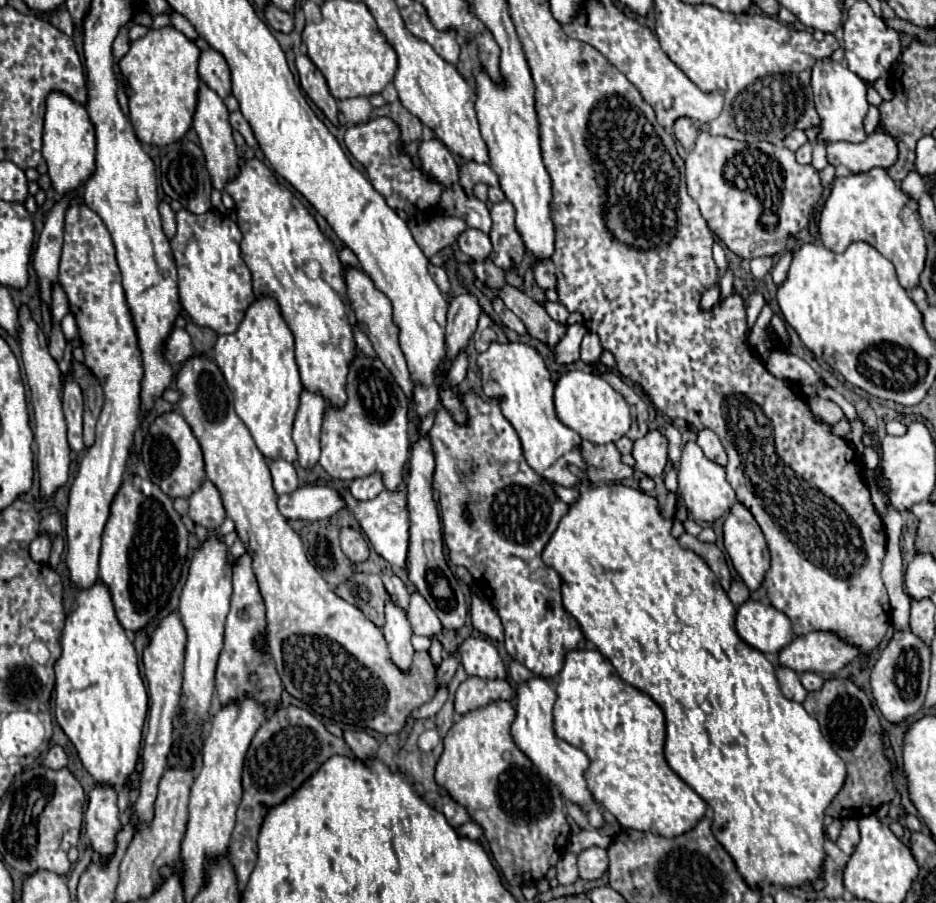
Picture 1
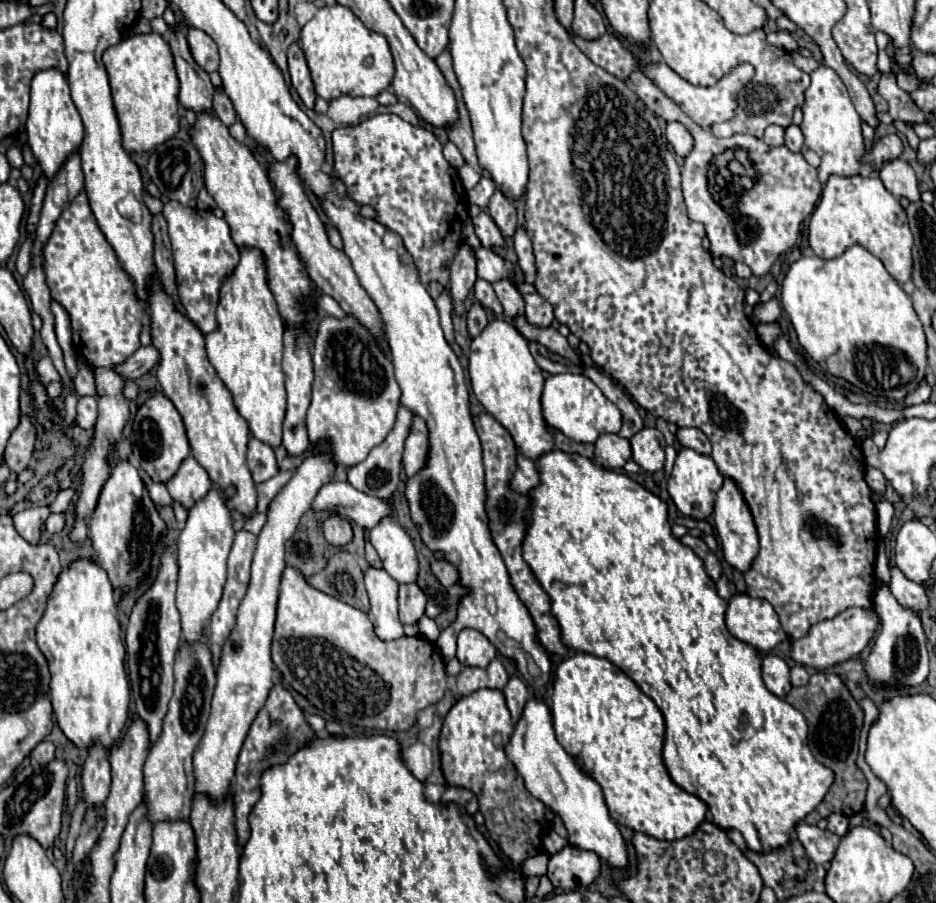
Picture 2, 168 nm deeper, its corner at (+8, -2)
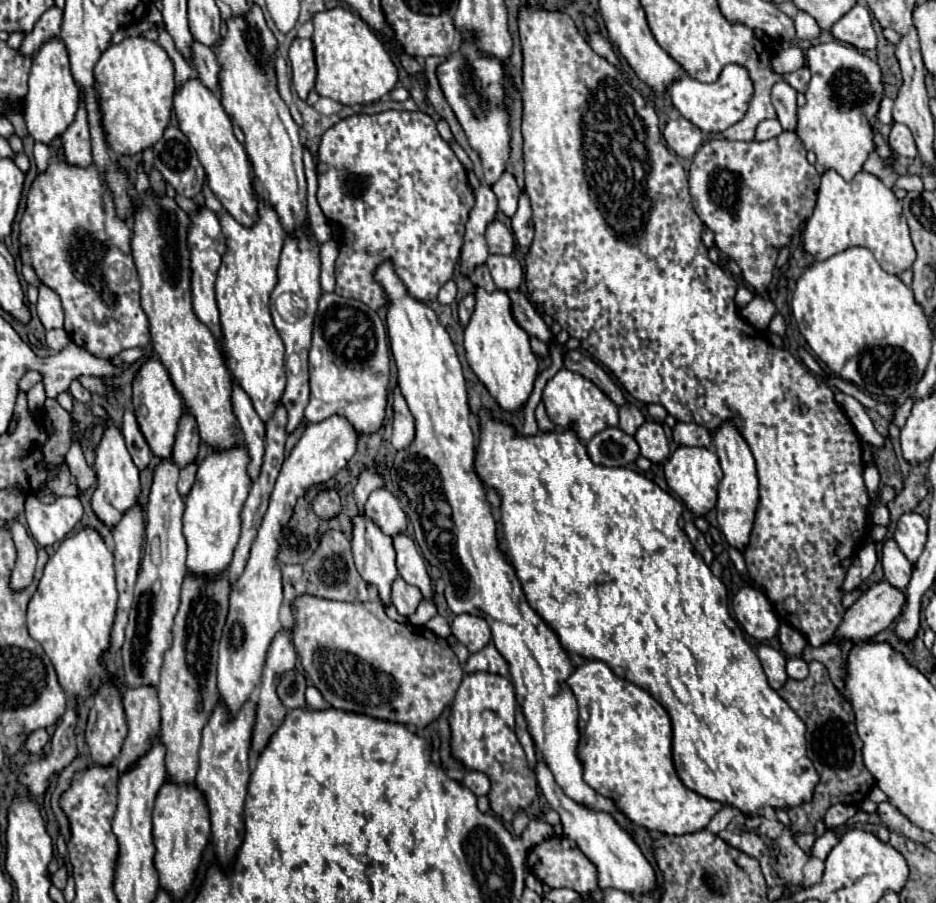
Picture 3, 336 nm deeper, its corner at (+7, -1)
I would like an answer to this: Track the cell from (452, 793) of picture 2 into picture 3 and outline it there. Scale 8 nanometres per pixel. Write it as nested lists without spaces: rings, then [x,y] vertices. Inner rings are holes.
[[[469,771],[463,781],[461,781],[463,787],[471,789],[477,797],[483,797],[489,793],[489,779],[485,773],[479,773],[479,771]]]

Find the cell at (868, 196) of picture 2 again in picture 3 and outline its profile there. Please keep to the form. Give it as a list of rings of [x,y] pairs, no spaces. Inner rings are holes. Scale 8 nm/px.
[[[827,171],[821,177],[815,211],[803,229],[803,247],[817,261],[825,261],[855,245],[867,247],[891,275],[901,275],[915,261],[909,227],[893,191],[879,177],[865,171],[857,173],[851,181],[843,181],[835,171]]]

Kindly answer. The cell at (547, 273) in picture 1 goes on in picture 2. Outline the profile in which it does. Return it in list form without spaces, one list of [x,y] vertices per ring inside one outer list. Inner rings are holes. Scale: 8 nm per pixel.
[[[518,226],[518,230],[514,232],[512,240],[514,240],[514,250],[516,250],[516,256],[518,256],[520,268],[522,268],[524,276],[526,276],[526,282],[532,284],[532,282],[534,282],[534,276],[536,276],[534,254],[532,254],[532,242],[530,242],[530,238],[526,236],[526,230],[524,230],[522,226]]]

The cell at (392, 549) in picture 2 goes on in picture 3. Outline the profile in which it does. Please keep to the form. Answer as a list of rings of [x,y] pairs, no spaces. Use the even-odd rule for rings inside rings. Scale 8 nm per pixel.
[[[397,533],[397,535],[393,535],[393,547],[397,553],[399,573],[405,573],[407,583],[417,585],[421,589],[421,593],[425,595],[425,599],[431,599],[431,579],[427,575],[425,561],[423,561],[421,553],[417,551],[415,541],[411,537],[407,537],[405,533]]]

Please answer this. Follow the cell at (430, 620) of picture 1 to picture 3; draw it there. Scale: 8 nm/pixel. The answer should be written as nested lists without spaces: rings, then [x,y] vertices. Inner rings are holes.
[[[403,577],[395,579],[395,583],[393,583],[393,605],[397,607],[397,611],[401,615],[405,615],[405,617],[413,615],[421,601],[423,601],[421,589],[405,583]]]

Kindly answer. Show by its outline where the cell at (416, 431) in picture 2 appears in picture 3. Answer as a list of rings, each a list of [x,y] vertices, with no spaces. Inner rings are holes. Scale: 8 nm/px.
[[[395,389],[395,395],[393,395],[393,411],[395,411],[395,421],[393,421],[391,443],[395,449],[407,449],[415,437],[415,419],[409,413],[409,407],[401,397],[399,389]]]

